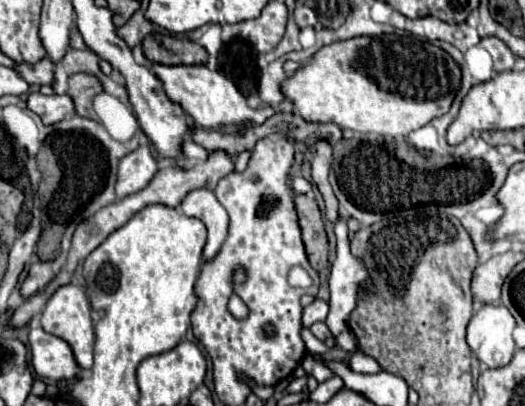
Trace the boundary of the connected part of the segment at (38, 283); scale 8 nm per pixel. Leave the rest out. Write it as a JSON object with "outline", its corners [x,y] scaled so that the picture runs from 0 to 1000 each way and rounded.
{"outline":[[[67,645],[55,660],[51,685],[40,695],[40,729],[44,734],[63,729],[78,709],[86,709],[101,690],[101,680],[105,680],[105,670],[97,665],[97,650],[93,645]]]}

